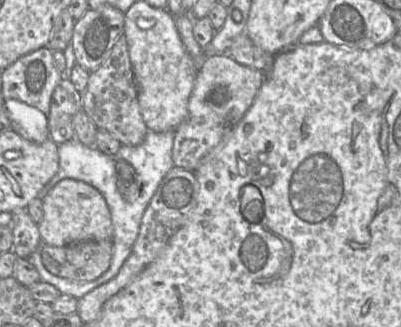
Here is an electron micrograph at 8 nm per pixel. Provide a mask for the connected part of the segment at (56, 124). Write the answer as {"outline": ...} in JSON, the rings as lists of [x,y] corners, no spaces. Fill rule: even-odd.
{"outline":[[[61,79],[53,91],[48,117],[49,135],[57,145],[75,138],[73,116],[83,109],[82,95],[68,79]]]}

